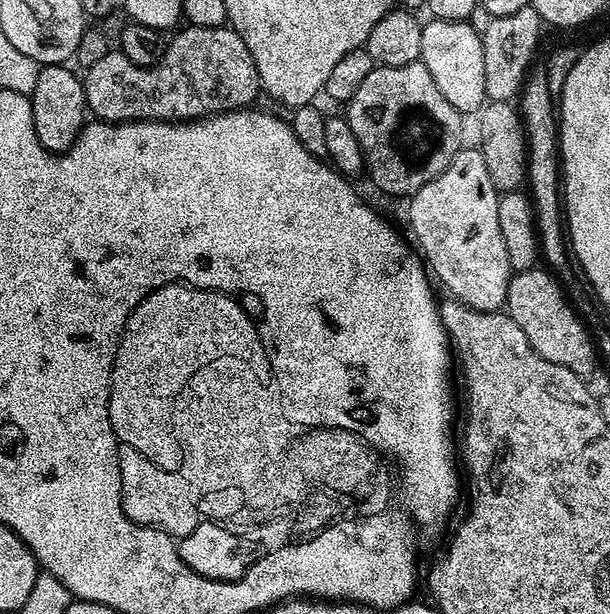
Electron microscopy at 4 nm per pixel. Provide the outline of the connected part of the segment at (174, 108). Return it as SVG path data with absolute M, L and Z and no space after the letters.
M193 24L181 27L176 33L173 40L167 41L163 58L153 68L143 68L130 62L130 58L126 58L126 54L119 50L109 50L106 58L98 58L98 62L87 68L82 76L88 112L105 124L128 124L132 120L183 122L202 120L206 116L217 116L223 112L238 112L255 105L252 103L256 95L262 92L258 66L254 66L254 58L250 58L246 42L238 38L233 28L207 28Z

